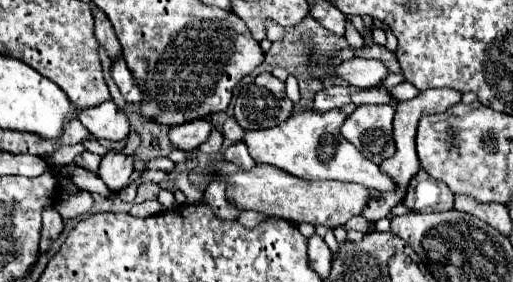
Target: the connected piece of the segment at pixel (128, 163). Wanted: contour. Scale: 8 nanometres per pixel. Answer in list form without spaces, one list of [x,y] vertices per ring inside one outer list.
[[[109,152],[103,156],[103,162],[99,166],[99,178],[107,184],[107,188],[117,194],[125,188],[129,188],[131,174],[133,174],[133,158],[117,152]]]

